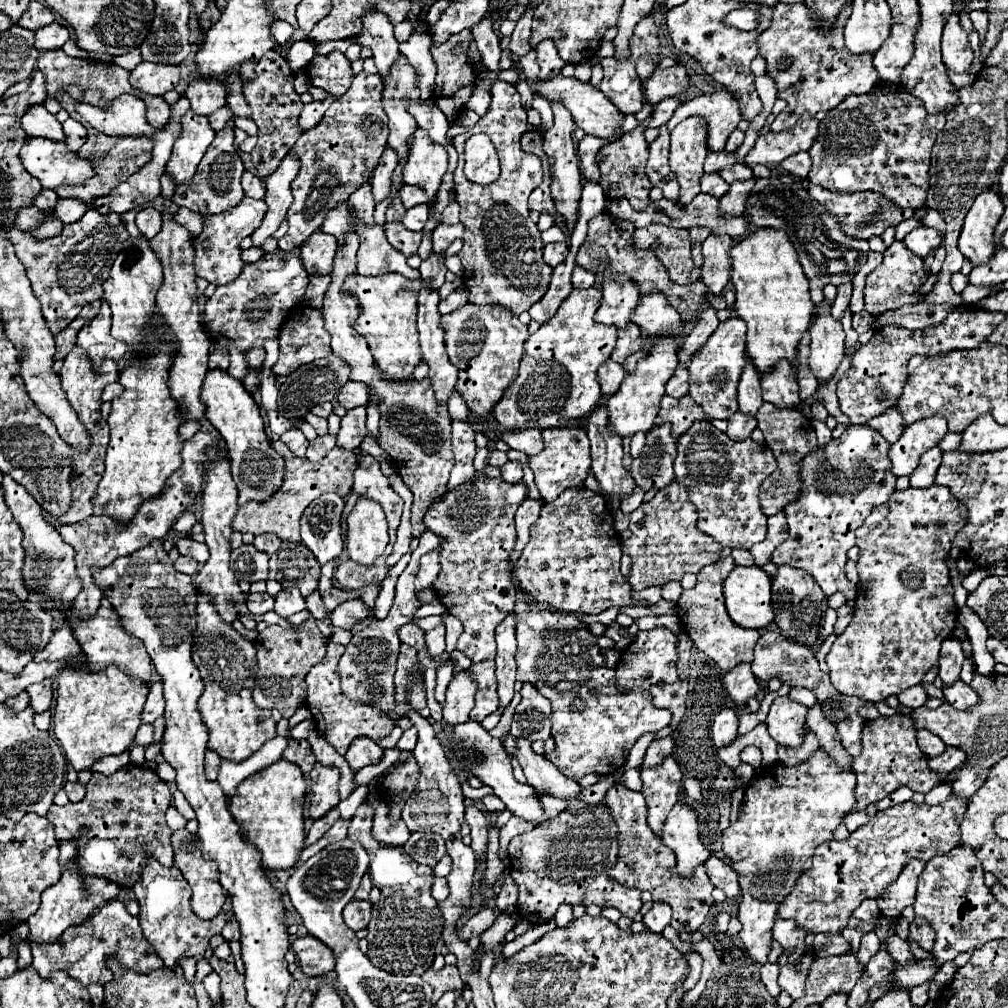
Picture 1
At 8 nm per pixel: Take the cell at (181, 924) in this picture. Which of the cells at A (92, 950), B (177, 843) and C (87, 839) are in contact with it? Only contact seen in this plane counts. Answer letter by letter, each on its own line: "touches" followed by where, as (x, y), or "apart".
A: touches (148, 941)
B: touches (191, 894)
C: touches (146, 863)

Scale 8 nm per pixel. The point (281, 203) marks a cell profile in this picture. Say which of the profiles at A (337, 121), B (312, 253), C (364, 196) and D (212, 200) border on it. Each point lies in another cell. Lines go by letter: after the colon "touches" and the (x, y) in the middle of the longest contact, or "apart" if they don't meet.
A: touches (292, 182)
B: apart
C: apart
D: apart

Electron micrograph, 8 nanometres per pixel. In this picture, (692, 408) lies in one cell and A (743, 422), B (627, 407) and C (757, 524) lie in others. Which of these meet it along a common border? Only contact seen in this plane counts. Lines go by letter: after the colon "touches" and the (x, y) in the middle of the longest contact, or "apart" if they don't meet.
A: apart
B: touches (659, 409)
C: touches (690, 427)

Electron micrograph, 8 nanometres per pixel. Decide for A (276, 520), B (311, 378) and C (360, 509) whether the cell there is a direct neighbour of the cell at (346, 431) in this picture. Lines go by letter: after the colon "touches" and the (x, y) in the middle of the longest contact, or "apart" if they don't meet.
A: touches (344, 449)
B: apart
C: apart

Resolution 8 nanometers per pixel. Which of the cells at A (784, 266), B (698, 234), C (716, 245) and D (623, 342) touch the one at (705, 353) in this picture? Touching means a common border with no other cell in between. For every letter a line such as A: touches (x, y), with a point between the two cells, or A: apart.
A: touches (745, 334)
B: apart
C: apart
D: apart

